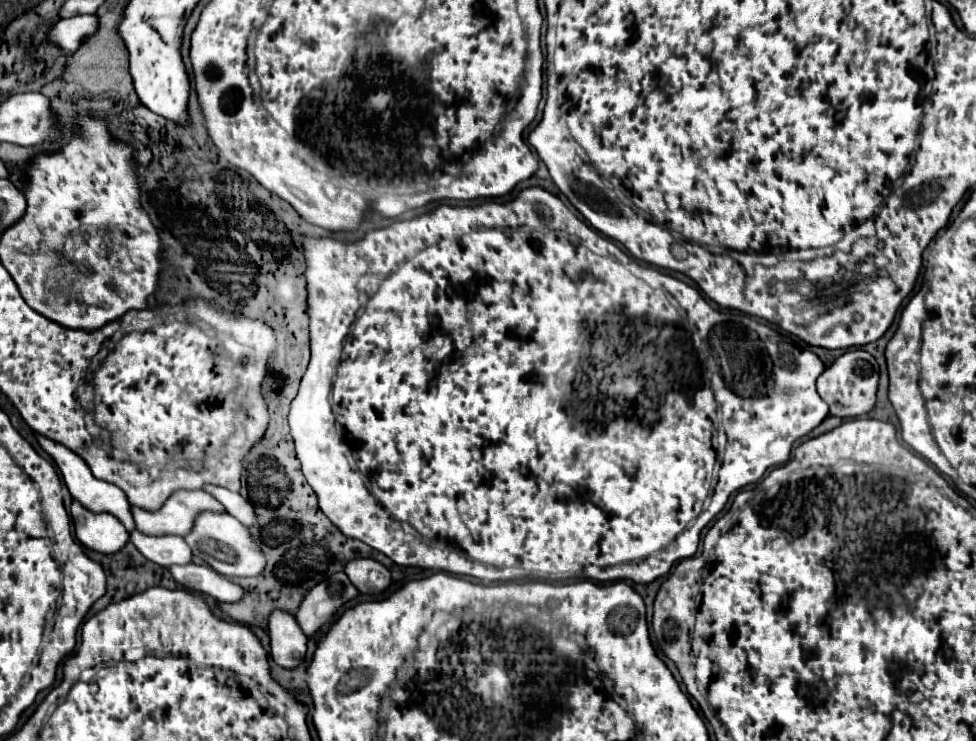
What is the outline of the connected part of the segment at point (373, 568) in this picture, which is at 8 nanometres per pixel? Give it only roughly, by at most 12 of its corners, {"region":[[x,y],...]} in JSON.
{"region":[[372,558],[346,564],[362,594],[378,596],[392,584],[390,570]]}

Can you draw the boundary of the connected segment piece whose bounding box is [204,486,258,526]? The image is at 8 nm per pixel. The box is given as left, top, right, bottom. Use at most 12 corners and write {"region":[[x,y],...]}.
{"region":[[204,486],[244,526],[258,522],[254,506],[220,486]]}

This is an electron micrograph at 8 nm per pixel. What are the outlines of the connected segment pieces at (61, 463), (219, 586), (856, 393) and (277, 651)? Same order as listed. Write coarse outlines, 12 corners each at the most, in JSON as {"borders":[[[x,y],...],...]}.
{"borders":[[[38,436],[74,500],[136,530],[126,494],[94,478],[78,454]],[[170,566],[192,592],[240,602],[244,588],[208,566]],[[866,350],[842,354],[818,378],[832,416],[874,408],[880,366]],[[270,614],[270,656],[278,666],[304,662],[308,636],[292,614]]]}

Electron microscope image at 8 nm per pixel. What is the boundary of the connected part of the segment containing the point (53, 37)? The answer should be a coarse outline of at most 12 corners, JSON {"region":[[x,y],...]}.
{"region":[[82,14],[60,20],[48,40],[76,52],[96,34],[98,16]]}

